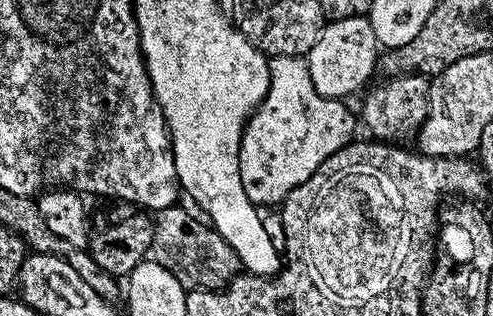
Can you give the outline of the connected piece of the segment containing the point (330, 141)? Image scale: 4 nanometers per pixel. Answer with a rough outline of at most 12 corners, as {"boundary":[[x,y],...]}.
{"boundary":[[302,56],[269,59],[239,177],[281,205],[359,127]]}

